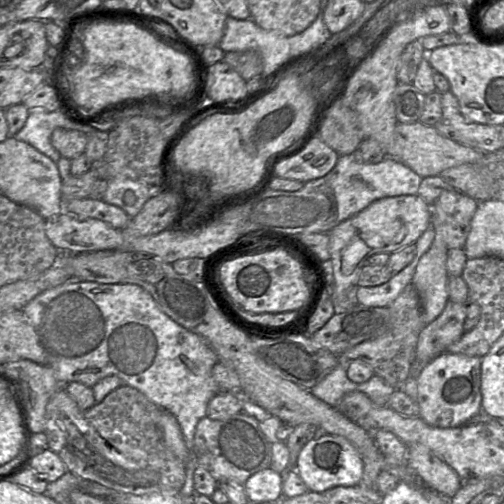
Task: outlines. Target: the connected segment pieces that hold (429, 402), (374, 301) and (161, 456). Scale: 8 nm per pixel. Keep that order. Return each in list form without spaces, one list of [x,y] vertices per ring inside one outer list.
[[[443,352],[430,361],[417,377],[419,416],[438,428],[455,428],[467,424],[482,411],[482,358]]]
[[[400,272],[395,273],[389,281],[379,286],[355,287],[353,293],[357,303],[366,307],[389,307],[405,288],[401,285],[404,279],[397,279]]]
[[[128,385],[116,388],[100,403],[82,410],[64,386],[60,386],[46,406],[49,449],[80,478],[120,492],[144,495],[180,491],[186,478],[185,464],[164,443],[160,410],[165,409]]]

